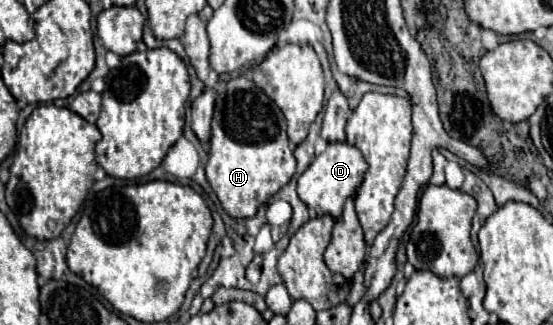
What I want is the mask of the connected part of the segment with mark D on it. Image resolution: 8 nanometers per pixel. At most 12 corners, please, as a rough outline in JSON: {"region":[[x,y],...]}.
{"region":[[329,144],[301,174],[297,194],[315,216],[337,220],[367,162]]}

